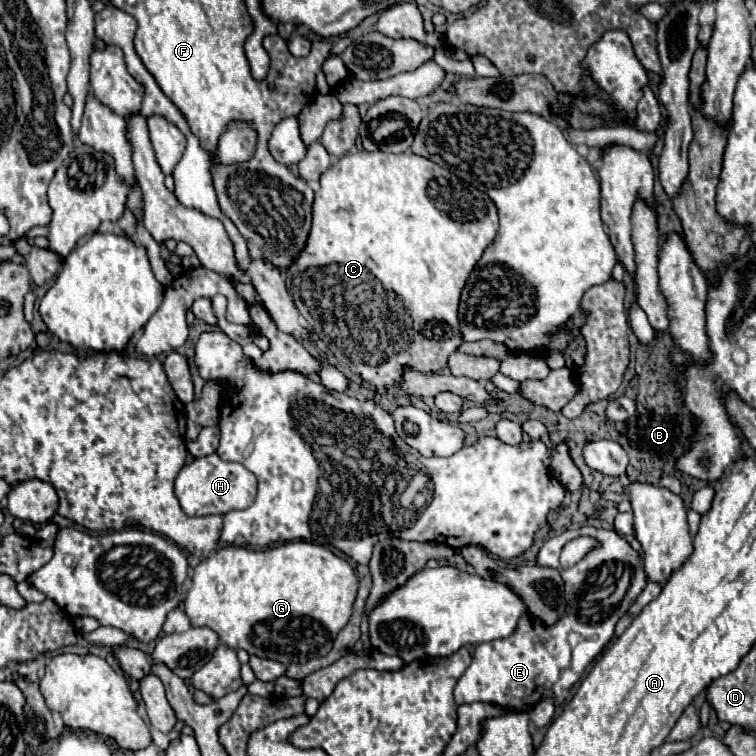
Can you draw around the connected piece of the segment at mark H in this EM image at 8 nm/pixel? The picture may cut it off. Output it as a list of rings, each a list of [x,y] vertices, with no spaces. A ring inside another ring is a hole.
[[[217,454],[203,456],[183,466],[175,480],[175,496],[187,516],[227,514],[229,510],[245,510],[257,494],[257,476],[237,462],[225,462]]]

